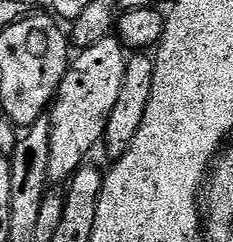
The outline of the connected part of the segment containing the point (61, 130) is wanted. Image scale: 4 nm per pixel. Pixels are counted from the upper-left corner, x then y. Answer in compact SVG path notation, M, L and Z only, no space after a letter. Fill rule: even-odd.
M115 35L102 38L94 46L83 49L80 56L71 61L64 80L50 105L50 166L49 181L67 182L85 163L92 152L92 147L99 145L104 138L104 131L110 121L111 111L121 93L123 76L126 74L128 61L126 49Z

